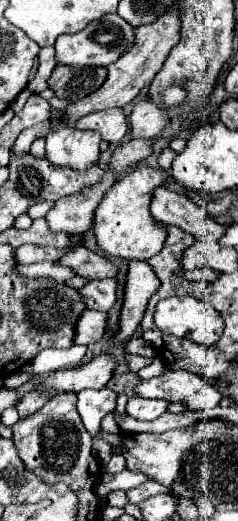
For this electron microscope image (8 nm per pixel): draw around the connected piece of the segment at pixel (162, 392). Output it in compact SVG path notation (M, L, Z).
M169 371L161 377L141 381L137 385L137 395L147 399L163 399L169 403L181 403L189 411L213 409L221 401L221 393L209 385L205 377L185 373L185 371Z

